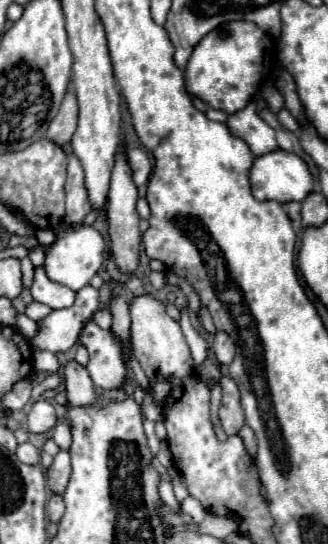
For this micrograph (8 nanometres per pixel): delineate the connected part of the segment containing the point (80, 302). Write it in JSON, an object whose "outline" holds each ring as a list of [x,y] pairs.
{"outline":[[[84,286],[76,292],[76,302],[70,308],[54,310],[44,320],[38,322],[38,332],[30,340],[34,350],[50,350],[50,352],[66,352],[70,350],[88,318],[98,310],[98,290],[92,286]]]}

